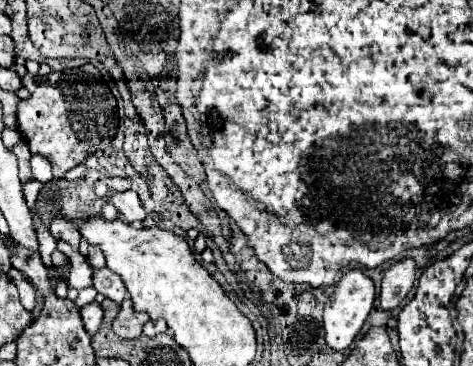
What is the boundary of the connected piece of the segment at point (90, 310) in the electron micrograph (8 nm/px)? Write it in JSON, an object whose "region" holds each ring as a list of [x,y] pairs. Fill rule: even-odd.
{"region":[[[90,302],[86,306],[80,308],[80,314],[82,314],[82,320],[84,320],[84,328],[88,334],[94,334],[102,322],[102,308],[98,302]]]}

